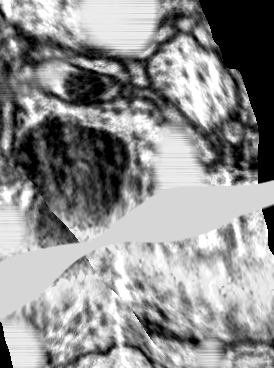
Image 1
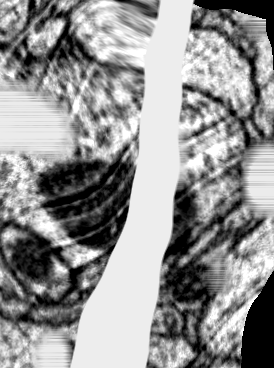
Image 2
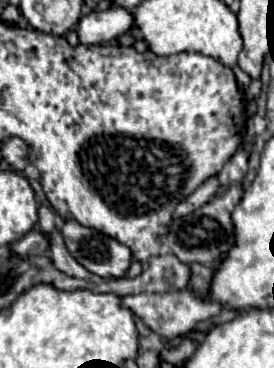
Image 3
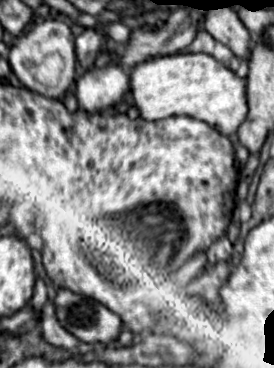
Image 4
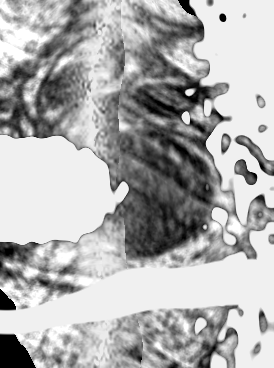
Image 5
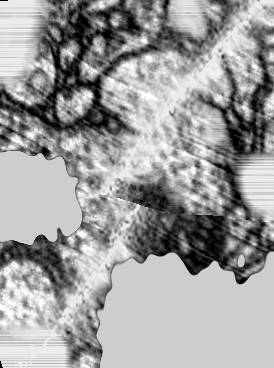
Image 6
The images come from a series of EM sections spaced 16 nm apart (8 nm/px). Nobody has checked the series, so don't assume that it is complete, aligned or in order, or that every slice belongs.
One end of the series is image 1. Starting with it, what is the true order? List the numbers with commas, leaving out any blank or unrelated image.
1, 5, 4, 3, 2, 6

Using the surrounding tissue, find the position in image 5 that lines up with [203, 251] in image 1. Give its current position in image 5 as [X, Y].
[70, 260]

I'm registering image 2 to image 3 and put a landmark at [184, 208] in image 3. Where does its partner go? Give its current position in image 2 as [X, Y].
[184, 260]

